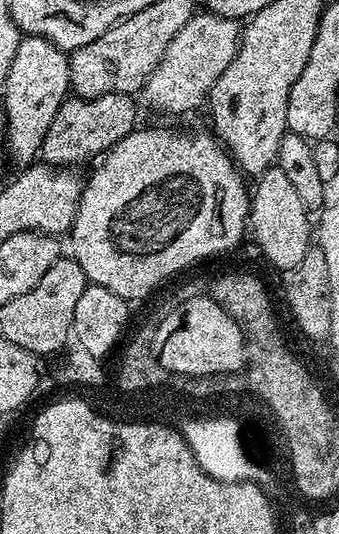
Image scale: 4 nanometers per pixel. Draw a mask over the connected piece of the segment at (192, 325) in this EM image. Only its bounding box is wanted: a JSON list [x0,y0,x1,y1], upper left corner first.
[155,295,246,377]

